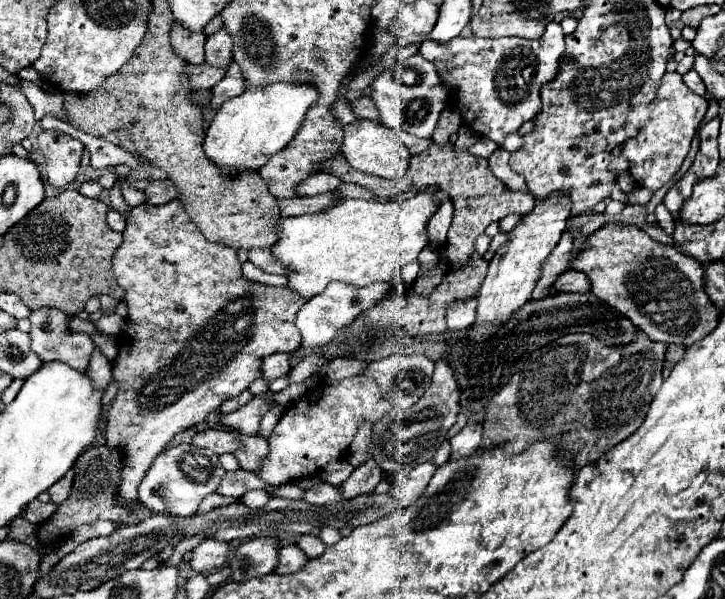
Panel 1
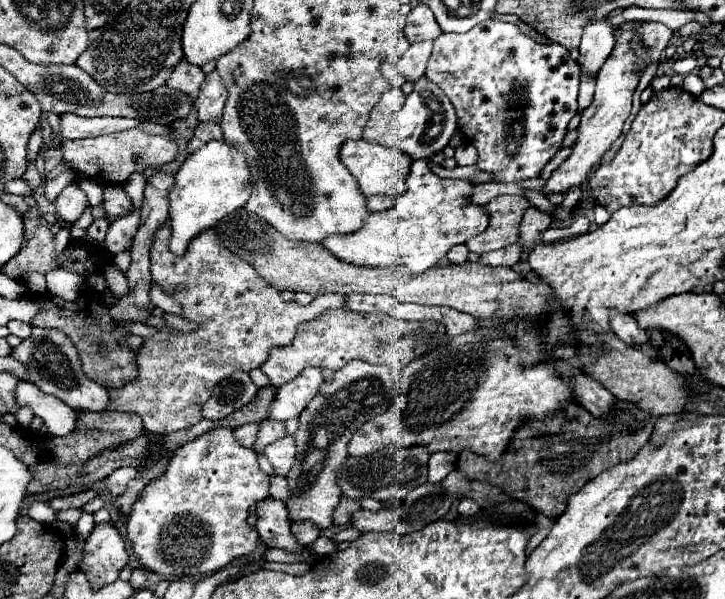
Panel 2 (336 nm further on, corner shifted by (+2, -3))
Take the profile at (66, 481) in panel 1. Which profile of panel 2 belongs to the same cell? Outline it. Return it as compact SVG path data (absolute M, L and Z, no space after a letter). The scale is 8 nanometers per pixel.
M84 491L84 493L76 493L76 495L68 495L68 497L56 497L56 499L50 501L50 507L54 511L62 511L62 509L82 509L94 497L96 497L96 491Z

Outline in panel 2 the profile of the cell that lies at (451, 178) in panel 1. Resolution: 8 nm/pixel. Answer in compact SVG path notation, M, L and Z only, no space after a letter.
M498 195L486 205L486 209L490 213L488 229L466 243L466 247L478 255L508 247L518 241L526 201L516 195Z

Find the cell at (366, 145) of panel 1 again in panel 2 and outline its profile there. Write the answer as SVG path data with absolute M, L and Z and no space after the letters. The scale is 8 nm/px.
M358 139L358 141L346 141L342 145L340 157L342 157L342 163L346 165L346 169L356 177L358 187L366 197L368 195L390 195L390 197L398 199L406 191L406 177L410 173L412 159L408 155L404 155L402 151Z

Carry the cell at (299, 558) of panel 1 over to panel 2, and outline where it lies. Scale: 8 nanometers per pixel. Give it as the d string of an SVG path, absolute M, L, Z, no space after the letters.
M304 521L304 523L292 523L292 535L296 537L296 541L302 547L306 547L306 545L310 545L320 535L320 529L314 523L308 523L308 521Z

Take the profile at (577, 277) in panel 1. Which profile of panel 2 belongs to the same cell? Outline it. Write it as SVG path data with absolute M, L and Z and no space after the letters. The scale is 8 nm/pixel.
M610 311L610 319L612 319L612 329L614 333L628 345L628 347L636 347L636 345L644 345L648 343L648 331L638 327L636 319L630 315L622 315L618 311Z

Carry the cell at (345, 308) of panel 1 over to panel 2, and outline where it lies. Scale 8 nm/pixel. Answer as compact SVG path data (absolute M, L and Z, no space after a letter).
M316 367L304 369L304 373L284 385L278 387L274 401L268 411L268 419L274 421L288 421L292 417L298 417L308 401L316 395L318 387L322 383L322 373Z

